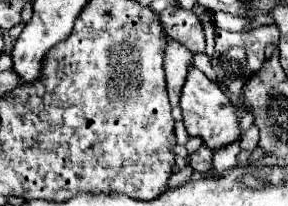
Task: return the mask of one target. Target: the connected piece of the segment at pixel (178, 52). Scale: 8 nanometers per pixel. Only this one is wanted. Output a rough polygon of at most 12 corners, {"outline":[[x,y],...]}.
{"outline":[[168,39],[164,69],[172,107],[180,103],[192,53]]}

